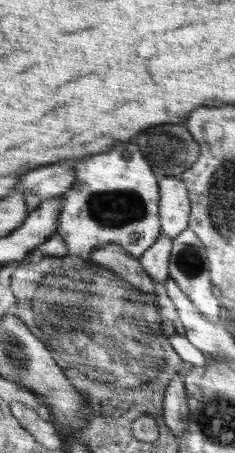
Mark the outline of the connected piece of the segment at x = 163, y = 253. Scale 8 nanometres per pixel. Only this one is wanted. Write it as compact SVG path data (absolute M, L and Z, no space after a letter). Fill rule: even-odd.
M160 235L138 259L142 269L154 282L164 283L169 278L169 260L173 239Z

